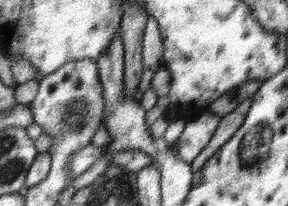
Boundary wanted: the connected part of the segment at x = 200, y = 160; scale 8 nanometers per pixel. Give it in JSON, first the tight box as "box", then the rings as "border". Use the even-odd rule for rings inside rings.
{"box":[189,98,251,171],"border":[[[251,98],[245,99],[234,111],[220,118],[219,127],[211,137],[211,141],[208,141],[206,147],[200,151],[196,159],[189,163],[194,171],[199,170],[214,155],[214,152],[218,151],[238,131],[250,106]]]}

